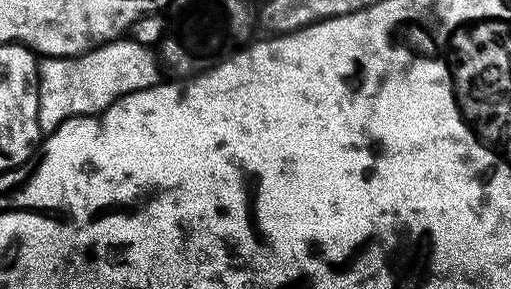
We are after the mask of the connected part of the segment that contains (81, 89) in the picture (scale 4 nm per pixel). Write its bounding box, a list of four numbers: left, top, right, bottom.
[38,38,162,134]

